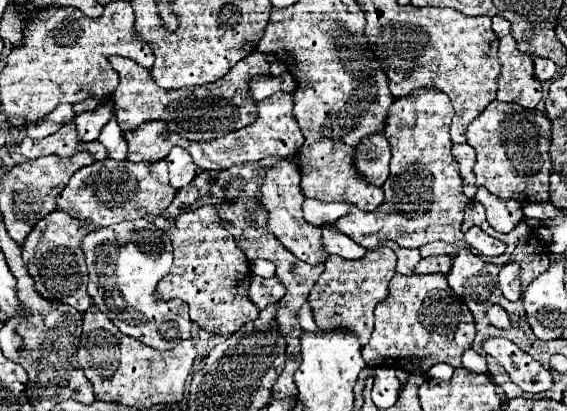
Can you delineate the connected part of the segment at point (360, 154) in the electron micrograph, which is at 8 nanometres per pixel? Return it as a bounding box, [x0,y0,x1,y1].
[356,134,390,186]

